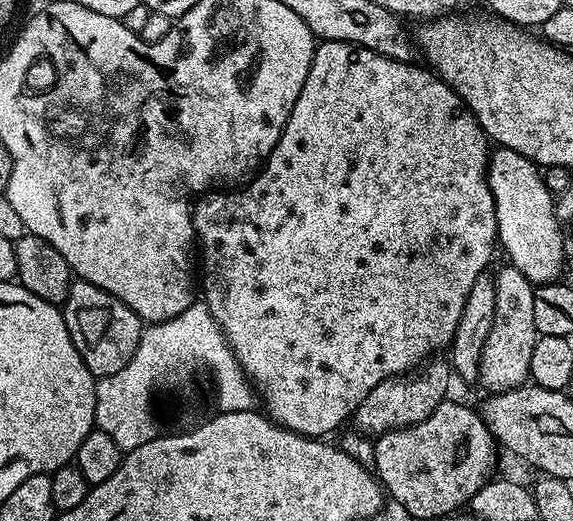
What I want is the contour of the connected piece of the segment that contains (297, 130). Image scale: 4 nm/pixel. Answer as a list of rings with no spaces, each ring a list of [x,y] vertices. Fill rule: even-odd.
[[[323,41],[316,46],[315,56],[309,65],[309,77],[305,77],[305,85],[301,85],[301,97],[293,105],[293,113],[289,113],[289,121],[285,121],[285,129],[277,141],[277,145],[267,156],[261,170],[246,185],[238,189],[228,190],[226,193],[208,193],[196,198],[193,203],[191,221],[195,224],[195,237],[198,246],[203,247],[203,279],[201,275],[201,299],[206,303],[209,313],[217,321],[217,325],[223,331],[223,336],[231,346],[231,352],[235,360],[239,362],[239,368],[246,373],[251,380],[258,398],[261,400],[262,410],[268,419],[272,419],[280,427],[288,427],[290,431],[296,431],[298,435],[309,435],[312,437],[327,437],[330,431],[335,431],[343,422],[350,420],[359,408],[359,403],[367,396],[381,381],[390,379],[397,375],[404,375],[418,368],[425,360],[442,349],[450,348],[453,341],[453,333],[457,333],[457,321],[461,321],[461,309],[465,309],[465,300],[469,297],[469,289],[477,281],[479,275],[488,270],[491,263],[491,254],[497,251],[497,213],[493,209],[493,193],[489,189],[487,180],[487,161],[489,158],[489,140],[481,125],[459,94],[449,84],[443,82],[434,71],[426,66],[415,67],[414,62],[402,63],[396,59],[385,57],[376,51],[370,51],[364,47],[358,47],[352,43],[341,41]]]

